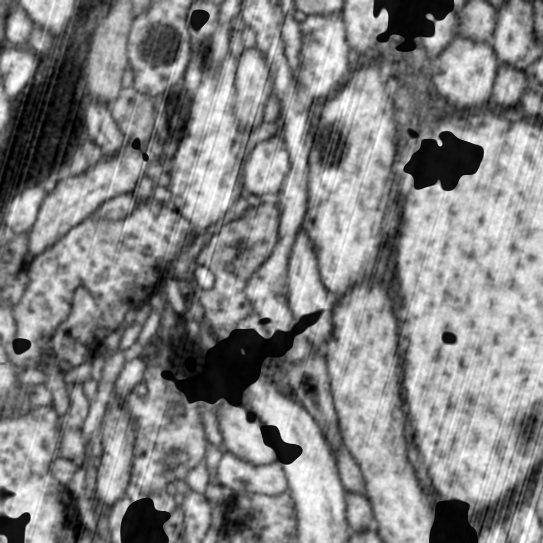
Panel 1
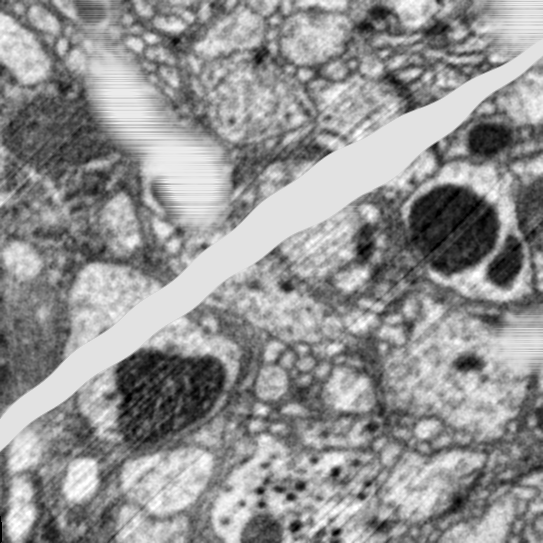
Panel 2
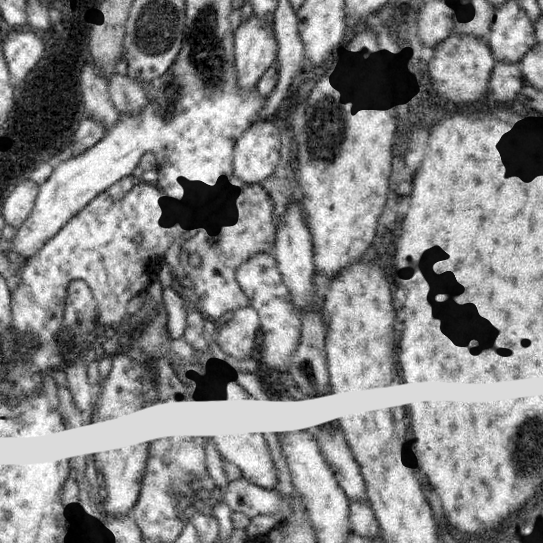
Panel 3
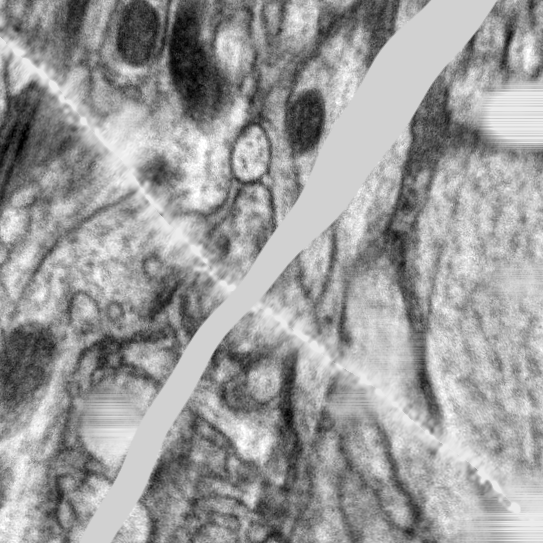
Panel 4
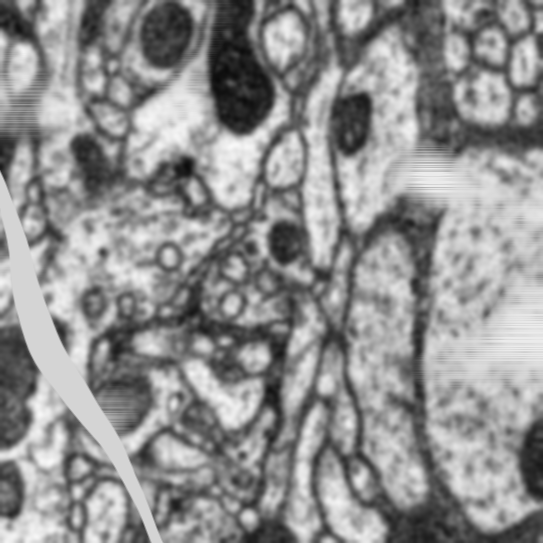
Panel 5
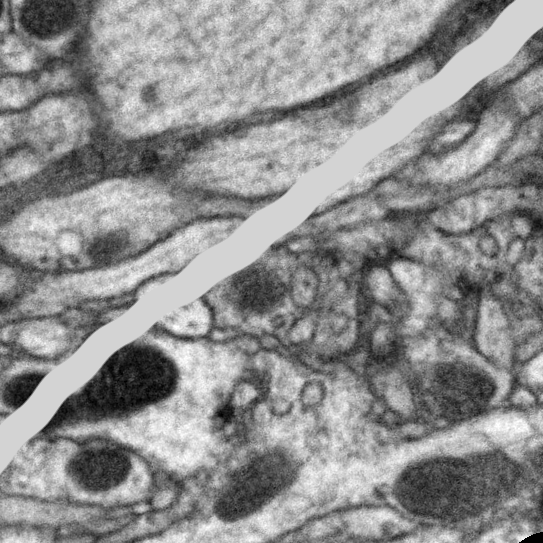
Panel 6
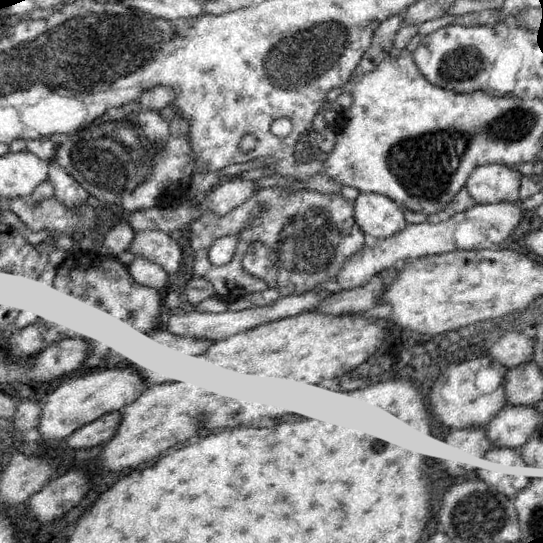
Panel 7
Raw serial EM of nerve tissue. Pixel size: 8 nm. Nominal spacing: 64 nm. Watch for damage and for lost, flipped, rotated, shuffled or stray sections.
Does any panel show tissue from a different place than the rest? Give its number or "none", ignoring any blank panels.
2

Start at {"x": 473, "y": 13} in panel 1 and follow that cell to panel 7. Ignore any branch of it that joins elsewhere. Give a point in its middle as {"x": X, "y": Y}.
{"x": 524, "y": 385}

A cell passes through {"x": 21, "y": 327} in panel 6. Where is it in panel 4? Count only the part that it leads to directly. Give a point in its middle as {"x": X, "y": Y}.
{"x": 235, "y": 50}

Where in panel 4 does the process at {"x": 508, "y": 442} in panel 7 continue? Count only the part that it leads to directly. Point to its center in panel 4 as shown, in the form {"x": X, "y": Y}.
{"x": 527, "y": 51}

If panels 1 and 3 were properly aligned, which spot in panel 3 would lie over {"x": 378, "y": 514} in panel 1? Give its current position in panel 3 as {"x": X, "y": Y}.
{"x": 385, "y": 532}

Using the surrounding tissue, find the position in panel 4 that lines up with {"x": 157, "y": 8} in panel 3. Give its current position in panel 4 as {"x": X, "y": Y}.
{"x": 141, "y": 15}

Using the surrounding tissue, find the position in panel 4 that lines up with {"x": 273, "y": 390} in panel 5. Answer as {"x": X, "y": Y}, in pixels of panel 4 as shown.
{"x": 287, "y": 415}

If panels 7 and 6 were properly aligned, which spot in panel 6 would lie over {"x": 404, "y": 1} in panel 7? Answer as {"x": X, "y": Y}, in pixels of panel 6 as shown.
{"x": 161, "y": 535}

